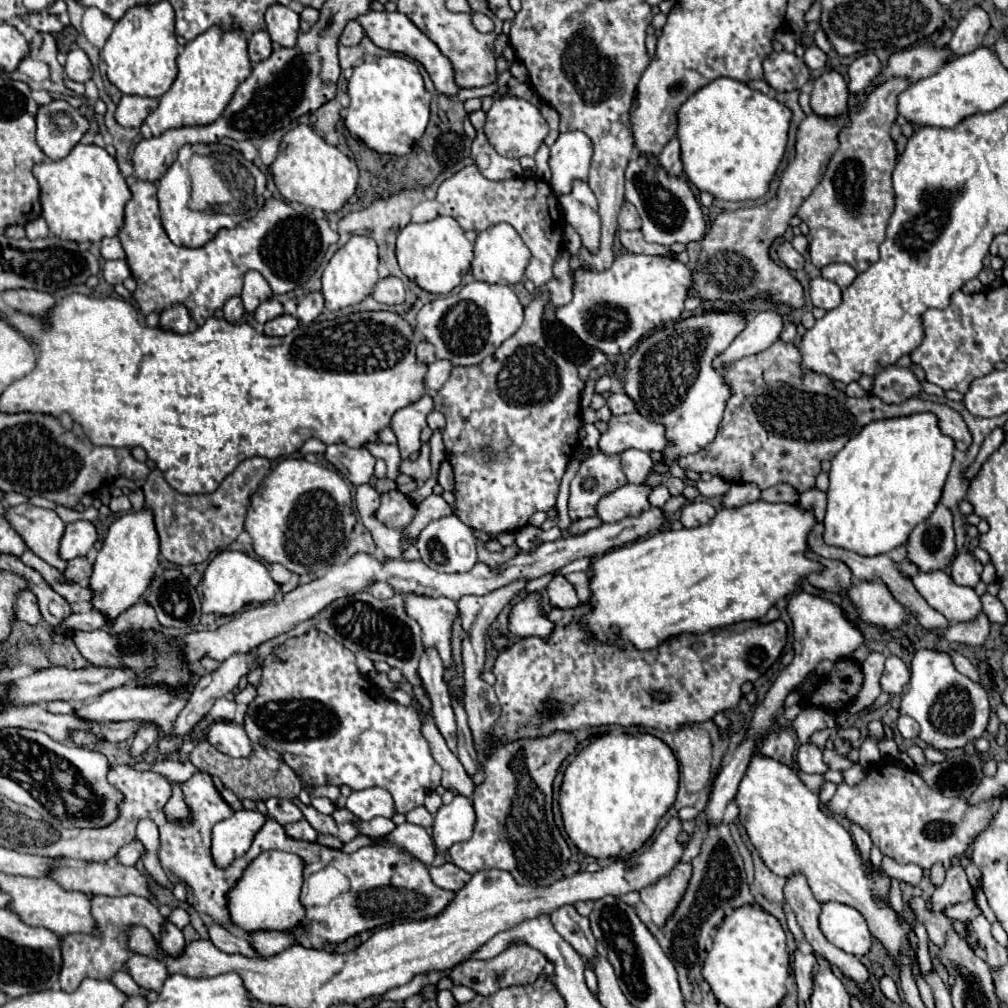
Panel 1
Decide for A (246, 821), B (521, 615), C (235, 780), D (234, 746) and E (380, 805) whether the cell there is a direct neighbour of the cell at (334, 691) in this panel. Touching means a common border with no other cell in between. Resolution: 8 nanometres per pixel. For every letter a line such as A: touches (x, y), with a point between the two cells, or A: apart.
A: apart
B: apart
C: touches (282, 759)
D: touches (246, 733)
E: touches (385, 790)

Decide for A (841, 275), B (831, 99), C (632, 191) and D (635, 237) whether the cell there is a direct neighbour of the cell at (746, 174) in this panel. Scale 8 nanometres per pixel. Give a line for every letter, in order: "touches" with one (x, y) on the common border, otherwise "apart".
A: apart
B: apart
C: touches (687, 179)
D: apart

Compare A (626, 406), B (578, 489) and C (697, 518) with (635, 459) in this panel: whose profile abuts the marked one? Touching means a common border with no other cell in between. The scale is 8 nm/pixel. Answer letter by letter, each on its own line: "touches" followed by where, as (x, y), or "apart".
A: apart
B: touches (622, 468)
C: apart

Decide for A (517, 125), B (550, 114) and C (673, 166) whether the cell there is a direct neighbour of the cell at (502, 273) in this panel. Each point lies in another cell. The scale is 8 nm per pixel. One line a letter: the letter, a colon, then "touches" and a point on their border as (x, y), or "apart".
A: apart
B: apart
C: apart

